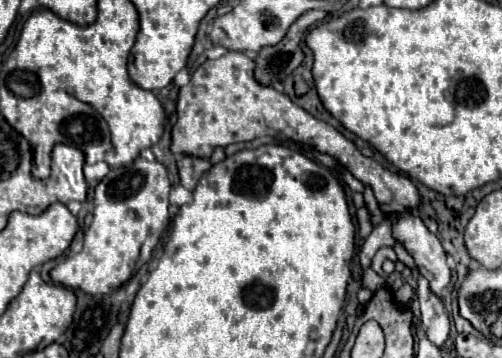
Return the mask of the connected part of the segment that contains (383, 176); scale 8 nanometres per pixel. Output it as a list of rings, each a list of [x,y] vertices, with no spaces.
[[[228,52],[222,58],[208,64],[208,60],[192,74],[190,84],[180,88],[176,102],[176,124],[172,126],[172,154],[188,154],[210,158],[216,146],[228,146],[234,142],[246,142],[260,136],[272,136],[280,142],[294,140],[308,144],[318,152],[330,154],[338,164],[348,168],[354,178],[364,186],[370,186],[378,204],[398,202],[404,208],[418,208],[420,194],[408,176],[390,172],[374,158],[360,154],[352,140],[346,140],[336,128],[314,118],[300,106],[296,106],[286,94],[274,88],[256,84],[252,76],[252,60],[242,52]]]

